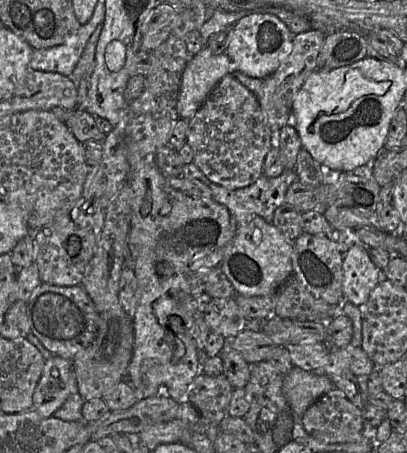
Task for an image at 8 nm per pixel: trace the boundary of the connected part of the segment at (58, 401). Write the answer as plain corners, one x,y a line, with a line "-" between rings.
52,355
45,360
33,394
34,409
41,417
51,417
70,396
71,360

